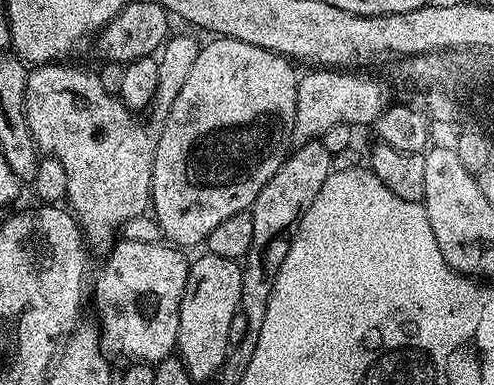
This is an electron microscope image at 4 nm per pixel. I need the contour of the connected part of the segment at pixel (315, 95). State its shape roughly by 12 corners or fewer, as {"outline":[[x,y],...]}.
{"outline":[[371,73],[300,78],[296,144],[374,125],[393,91]]}

